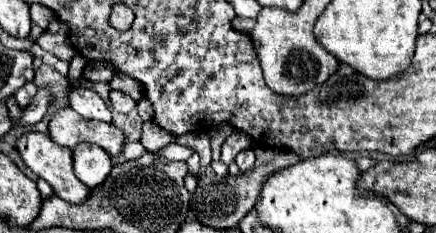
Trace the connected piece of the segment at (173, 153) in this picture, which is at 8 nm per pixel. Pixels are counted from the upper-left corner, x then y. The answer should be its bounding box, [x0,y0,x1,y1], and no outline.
[156,142,194,160]

